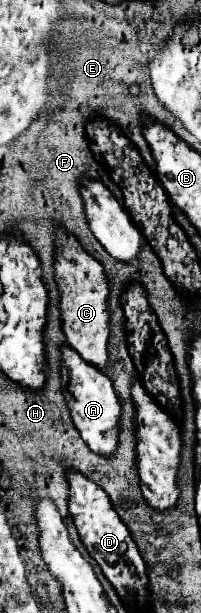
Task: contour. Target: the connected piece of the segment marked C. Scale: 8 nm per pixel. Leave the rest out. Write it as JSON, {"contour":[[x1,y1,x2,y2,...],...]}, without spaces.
{"contour":[[68,233,60,237,60,257,56,257,56,283,60,289,62,329,70,347,76,349,86,363,98,367,100,371,108,371,112,367,108,353,108,279,104,275,104,267,94,257,84,253,80,243]]}

